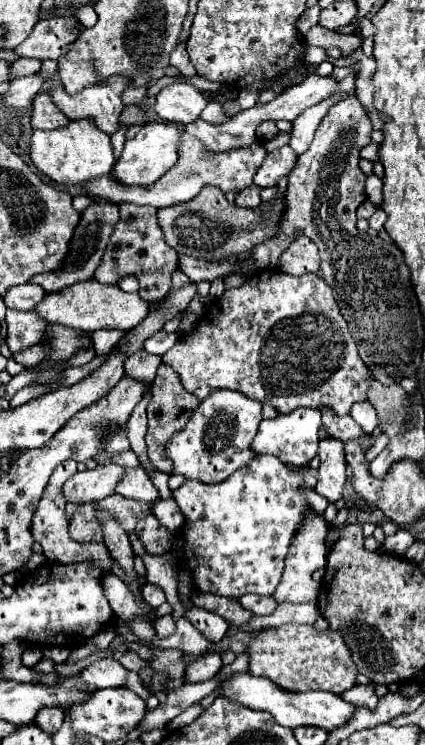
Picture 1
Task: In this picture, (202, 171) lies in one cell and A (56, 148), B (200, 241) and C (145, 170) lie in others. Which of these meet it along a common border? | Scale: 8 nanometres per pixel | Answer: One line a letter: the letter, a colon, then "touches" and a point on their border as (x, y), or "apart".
A: touches (97, 178)
B: touches (195, 196)
C: touches (156, 179)

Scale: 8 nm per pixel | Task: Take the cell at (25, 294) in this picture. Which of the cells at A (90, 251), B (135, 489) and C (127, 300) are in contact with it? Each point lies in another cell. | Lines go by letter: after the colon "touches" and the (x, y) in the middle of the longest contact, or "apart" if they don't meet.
A: touches (39, 285)
B: apart
C: touches (40, 301)

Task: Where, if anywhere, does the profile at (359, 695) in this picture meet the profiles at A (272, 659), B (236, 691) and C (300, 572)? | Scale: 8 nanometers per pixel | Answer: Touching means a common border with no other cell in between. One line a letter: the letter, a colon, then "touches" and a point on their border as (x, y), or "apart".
A: touches (349, 689)
B: touches (347, 701)
C: apart

